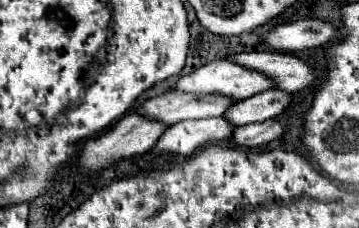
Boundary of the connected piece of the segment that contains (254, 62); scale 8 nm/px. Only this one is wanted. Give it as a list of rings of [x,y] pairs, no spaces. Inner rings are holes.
[[[251,51],[251,53],[233,55],[229,59],[243,67],[267,73],[271,79],[277,81],[279,89],[285,89],[289,93],[303,91],[315,81],[313,67],[307,61],[303,61],[291,53]]]

